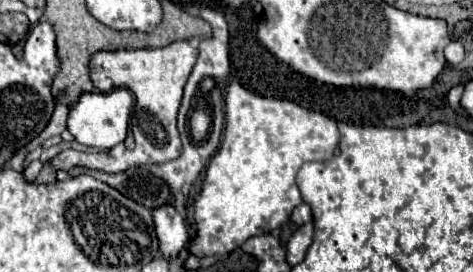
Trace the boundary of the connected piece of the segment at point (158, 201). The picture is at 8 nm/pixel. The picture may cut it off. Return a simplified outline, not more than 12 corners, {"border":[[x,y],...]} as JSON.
{"border":[[75,167],[149,209],[173,203],[171,187],[145,167],[117,175]]}

